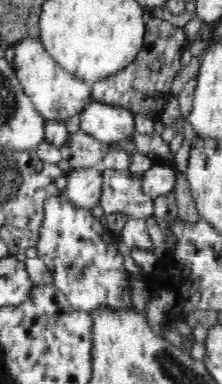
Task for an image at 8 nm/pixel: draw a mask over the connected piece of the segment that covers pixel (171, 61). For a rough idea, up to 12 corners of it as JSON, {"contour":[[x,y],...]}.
{"contour":[[150,16],[135,61],[91,84],[96,103],[156,119],[190,43]]}

